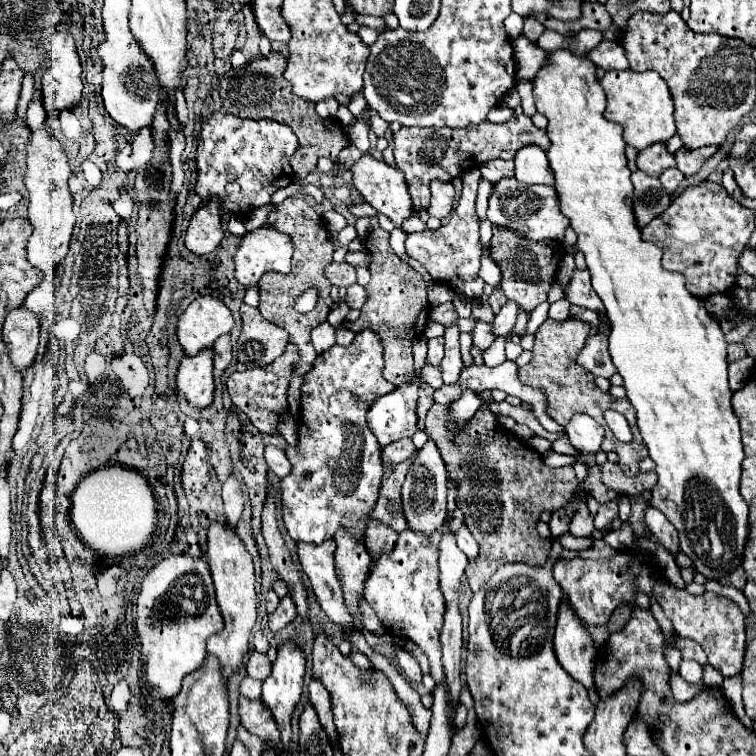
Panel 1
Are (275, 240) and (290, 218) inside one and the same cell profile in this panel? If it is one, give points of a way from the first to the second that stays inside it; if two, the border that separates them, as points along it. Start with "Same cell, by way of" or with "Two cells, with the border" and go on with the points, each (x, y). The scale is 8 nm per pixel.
Two cells, with the border (258, 284), (266, 272), (289, 273), (292, 269), (292, 258), (295, 254), (295, 246), (291, 236), (266, 224)

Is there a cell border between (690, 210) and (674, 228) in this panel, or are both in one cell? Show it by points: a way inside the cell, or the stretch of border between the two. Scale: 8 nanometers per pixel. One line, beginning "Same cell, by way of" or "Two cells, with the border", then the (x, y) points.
Same cell, by way of (685, 224)

